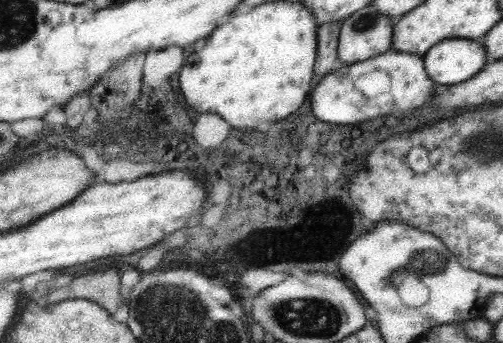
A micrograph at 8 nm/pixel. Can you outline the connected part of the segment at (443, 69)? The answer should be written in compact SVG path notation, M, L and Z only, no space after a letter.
M447 39L421 58L434 84L453 85L471 79L485 67L486 48L480 40Z

